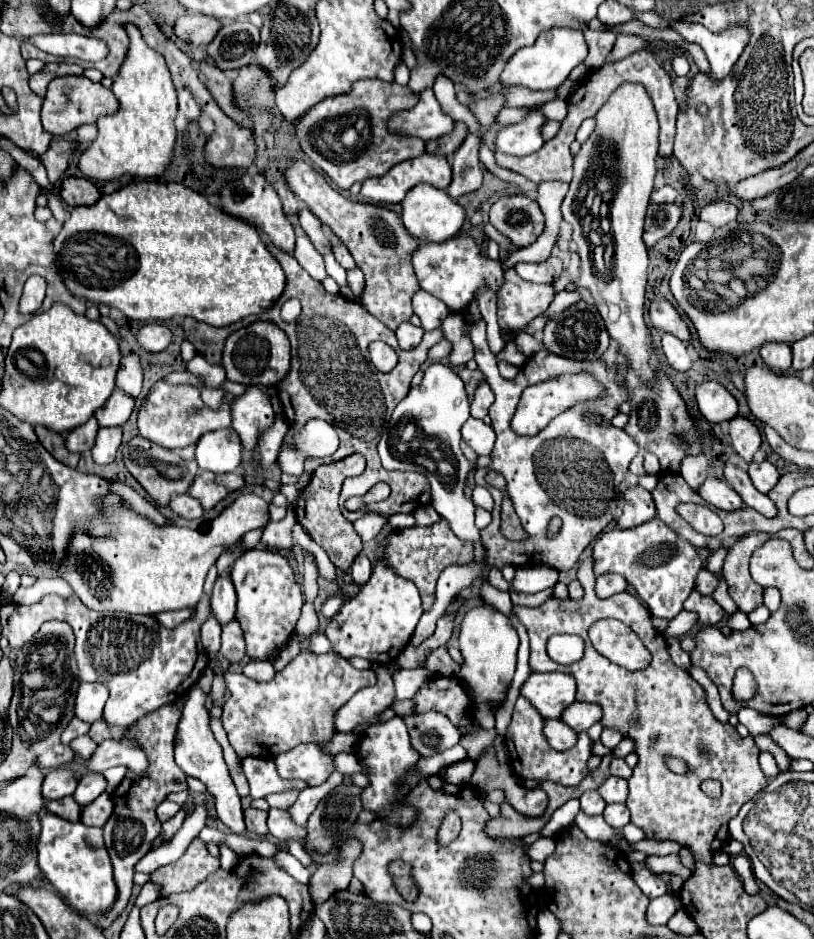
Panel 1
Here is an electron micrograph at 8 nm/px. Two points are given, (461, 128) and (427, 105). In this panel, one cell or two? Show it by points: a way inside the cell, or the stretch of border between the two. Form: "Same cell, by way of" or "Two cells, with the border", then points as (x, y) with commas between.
Two cells, with the border (426, 142), (434, 141), (435, 139), (440, 139), (442, 136), (449, 135), (449, 133), (453, 131), (453, 129), (455, 128), (456, 122)

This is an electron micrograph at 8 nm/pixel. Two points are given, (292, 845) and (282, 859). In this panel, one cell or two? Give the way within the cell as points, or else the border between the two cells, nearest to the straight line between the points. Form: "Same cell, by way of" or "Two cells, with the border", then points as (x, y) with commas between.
Two cells, with the border (285, 846), (286, 850), (291, 855), (293, 855), (293, 857), (296, 857), (306, 868), (311, 869)

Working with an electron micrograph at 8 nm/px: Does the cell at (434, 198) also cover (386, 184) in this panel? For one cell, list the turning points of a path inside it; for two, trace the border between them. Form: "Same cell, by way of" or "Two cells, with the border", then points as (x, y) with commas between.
Two cells, with the border (400, 203), (405, 198), (405, 195), (413, 187), (416, 187), (420, 184), (432, 185), (437, 189), (445, 190)

